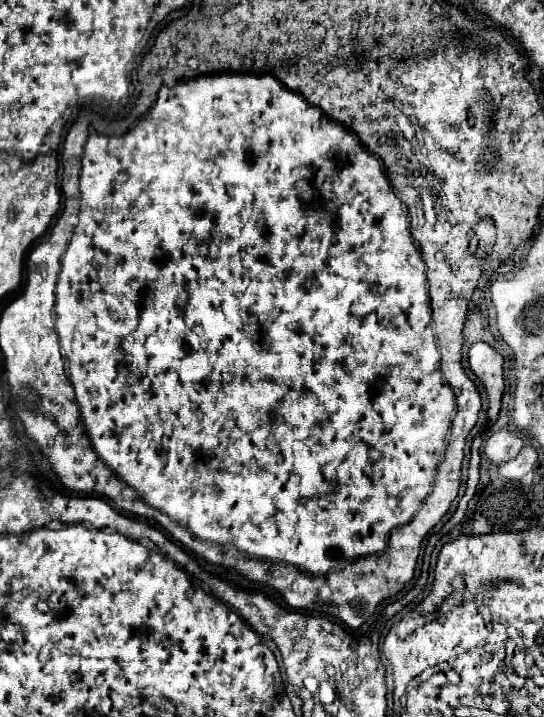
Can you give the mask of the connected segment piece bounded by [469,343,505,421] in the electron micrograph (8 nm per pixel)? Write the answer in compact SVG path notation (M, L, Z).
M473 343L469 347L469 367L481 379L487 397L489 397L489 409L487 417L489 421L497 419L499 407L501 407L501 395L503 395L503 357L487 343Z

